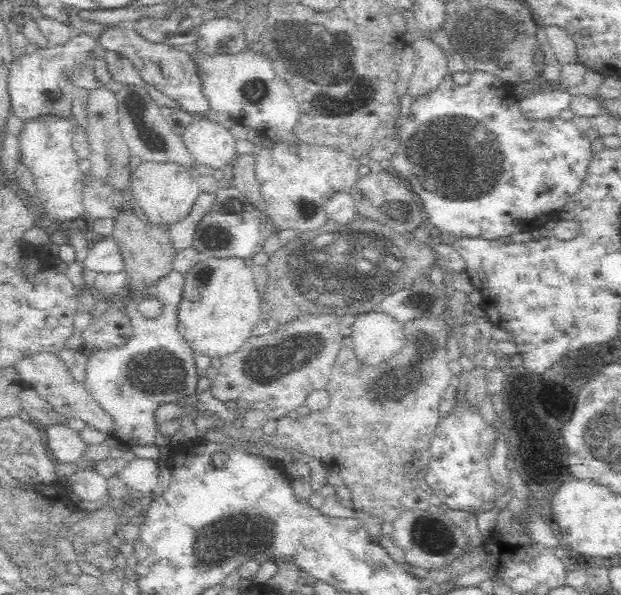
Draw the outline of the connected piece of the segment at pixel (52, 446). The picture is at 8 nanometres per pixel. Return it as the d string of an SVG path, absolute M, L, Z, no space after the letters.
M52 425L43 428L42 434L49 457L54 457L56 465L66 465L82 459L86 444L76 431L65 425Z

